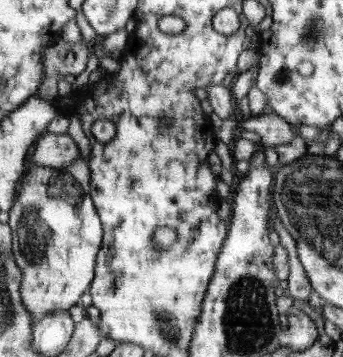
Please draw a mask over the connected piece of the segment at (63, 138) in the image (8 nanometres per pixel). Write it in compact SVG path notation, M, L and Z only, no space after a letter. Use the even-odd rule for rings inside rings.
M45 132L36 142L32 160L35 165L54 167L70 166L80 158L80 151L68 133Z

